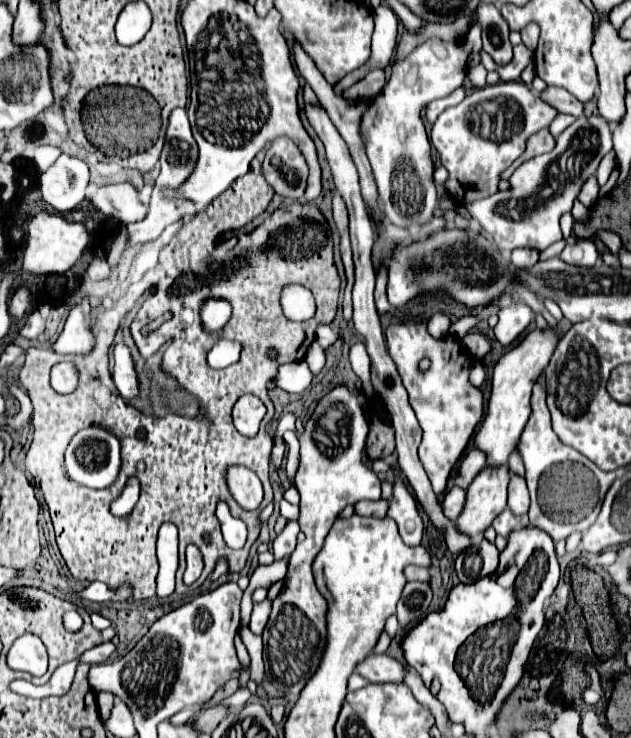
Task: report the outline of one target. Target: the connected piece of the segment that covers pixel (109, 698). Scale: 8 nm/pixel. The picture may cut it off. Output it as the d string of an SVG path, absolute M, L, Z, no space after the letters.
M100 692L100 694L96 694L96 702L98 702L100 718L106 722L110 718L110 710L112 710L112 704L114 704L114 696L108 694L108 692Z

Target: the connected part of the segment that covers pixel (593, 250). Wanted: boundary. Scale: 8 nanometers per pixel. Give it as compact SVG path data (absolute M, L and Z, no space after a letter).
M578 240L576 244L566 246L558 258L572 266L594 266L598 260L598 248L592 240Z

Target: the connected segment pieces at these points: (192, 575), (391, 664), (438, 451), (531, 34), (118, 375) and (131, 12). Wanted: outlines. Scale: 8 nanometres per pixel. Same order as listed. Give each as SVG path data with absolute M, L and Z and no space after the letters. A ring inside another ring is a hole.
M196 546L186 548L186 572L184 572L184 584L192 584L198 580L202 572L202 556Z
M386 654L368 656L356 668L356 672L374 684L386 684L386 682L400 684L400 682L404 682L404 676L406 676L406 668L398 660L394 660Z
M426 322L392 324L386 328L388 352L398 366L398 372L410 394L410 404L416 412L420 428L424 430L418 456L430 478L432 490L438 496L444 494L448 476L484 414L482 392L476 386L472 386L468 380L468 372L472 366L470 356L464 350L464 346L462 344L458 346L458 344L460 340L452 336L440 338L440 340L432 338L426 332ZM422 358L430 358L432 362L430 368L424 372L418 368L418 362Z
M530 22L528 26L524 26L520 30L520 34L522 34L522 42L534 52L536 50L536 44L538 44L538 34L540 34L540 28L536 26L536 22Z
M118 342L113 346L114 368L112 372L113 380L116 382L118 392L122 398L134 398L138 396L138 376L134 370L134 364L130 360L130 350L126 348L124 342Z
M128 2L116 22L116 38L122 46L132 46L150 30L152 16L146 2Z

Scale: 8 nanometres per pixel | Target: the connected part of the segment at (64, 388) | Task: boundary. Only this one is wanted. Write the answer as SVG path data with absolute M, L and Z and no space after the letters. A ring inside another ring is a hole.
M60 362L54 366L54 380L58 392L72 392L78 384L78 374L72 362ZM58 370L58 372L56 372Z

